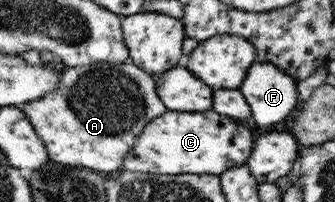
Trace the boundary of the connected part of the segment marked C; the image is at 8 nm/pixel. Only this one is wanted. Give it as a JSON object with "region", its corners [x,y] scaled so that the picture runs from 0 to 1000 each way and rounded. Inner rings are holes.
{"region":[[[636,540],[597,554],[499,550],[448,599],[361,842],[484,866],[639,861],[657,871],[699,822],[731,812],[758,723],[749,614],[722,609]]]}

